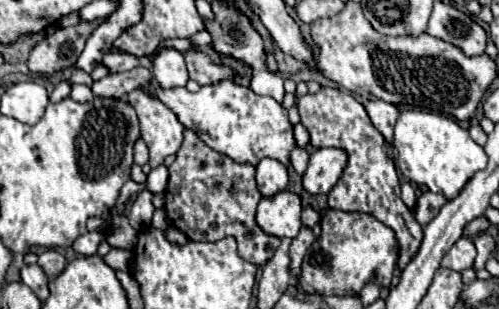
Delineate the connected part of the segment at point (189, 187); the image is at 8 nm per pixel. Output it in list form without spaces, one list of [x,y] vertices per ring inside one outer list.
[[[185,128],[185,140],[175,154],[175,162],[169,166],[169,184],[165,188],[165,214],[167,222],[181,230],[189,240],[215,242],[225,236],[233,236],[239,244],[239,254],[247,262],[265,264],[275,248],[281,244],[279,238],[265,234],[257,222],[255,212],[261,200],[261,192],[255,184],[255,168],[249,164],[233,162],[229,156],[205,146],[197,132]]]

